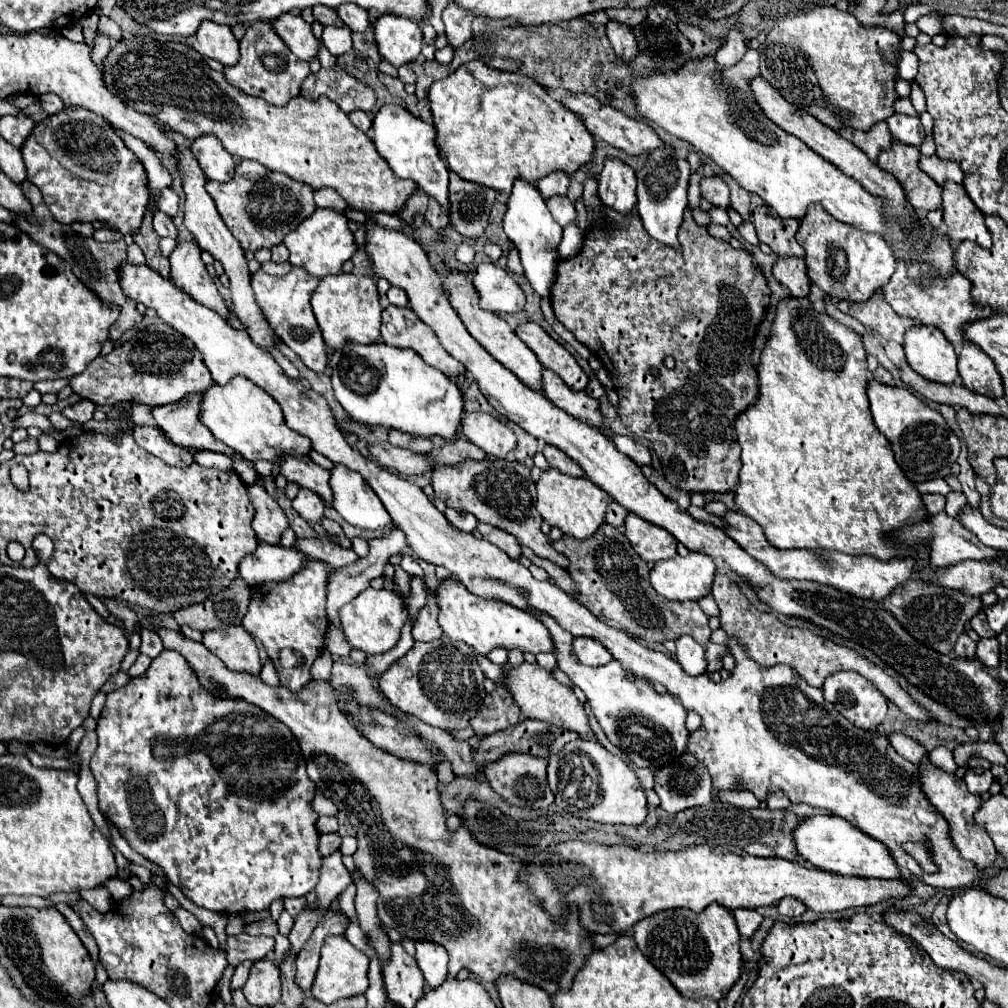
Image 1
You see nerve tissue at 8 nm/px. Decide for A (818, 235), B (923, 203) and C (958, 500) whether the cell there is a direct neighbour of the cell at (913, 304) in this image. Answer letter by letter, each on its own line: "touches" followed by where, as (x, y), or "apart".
A: touches (891, 274)
B: apart
C: apart

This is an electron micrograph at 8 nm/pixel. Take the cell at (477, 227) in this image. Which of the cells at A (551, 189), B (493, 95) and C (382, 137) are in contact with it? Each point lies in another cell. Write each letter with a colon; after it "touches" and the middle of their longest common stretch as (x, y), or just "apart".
A: apart
B: touches (473, 181)
C: touches (448, 191)

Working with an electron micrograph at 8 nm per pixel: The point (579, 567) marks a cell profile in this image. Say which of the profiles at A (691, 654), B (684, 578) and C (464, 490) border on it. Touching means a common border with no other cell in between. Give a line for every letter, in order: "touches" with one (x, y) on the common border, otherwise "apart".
A: touches (693, 639)
B: touches (663, 596)
C: touches (561, 553)

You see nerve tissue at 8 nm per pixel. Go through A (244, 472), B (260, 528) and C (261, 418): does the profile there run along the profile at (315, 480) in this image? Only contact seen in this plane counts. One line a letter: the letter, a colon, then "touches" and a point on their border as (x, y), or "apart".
A: apart
B: apart
C: touches (290, 456)

